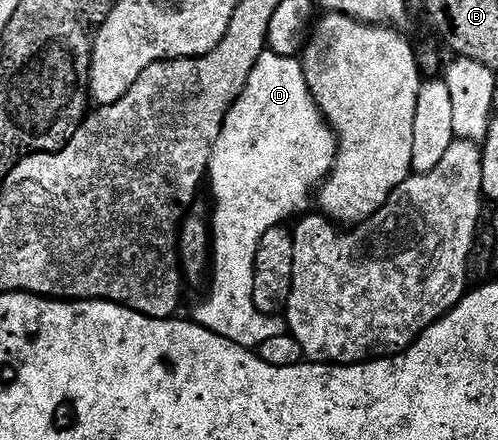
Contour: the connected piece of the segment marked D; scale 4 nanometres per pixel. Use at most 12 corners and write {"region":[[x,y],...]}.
{"region":[[261,54],[209,157],[209,295],[246,348],[287,333],[255,252],[328,178],[337,135],[297,58]]}

